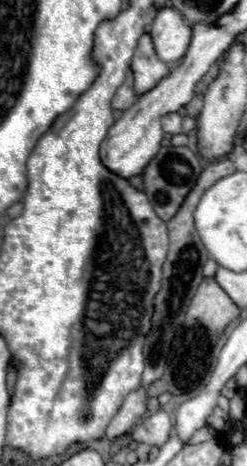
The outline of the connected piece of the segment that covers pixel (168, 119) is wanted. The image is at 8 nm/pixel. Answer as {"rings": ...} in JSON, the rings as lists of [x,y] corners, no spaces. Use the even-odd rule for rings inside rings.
{"rings":[[[171,113],[171,115],[165,115],[161,119],[161,125],[163,125],[163,131],[165,133],[181,133],[181,115],[179,113]]]}

